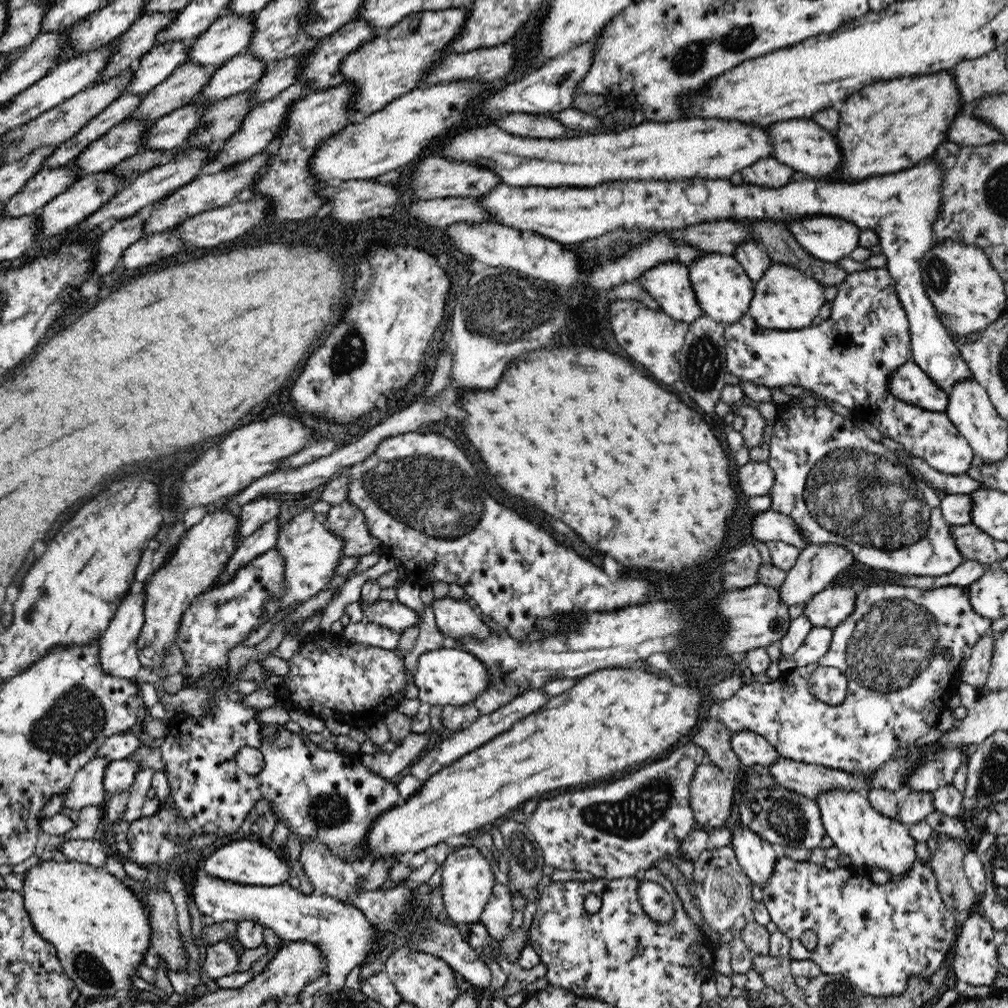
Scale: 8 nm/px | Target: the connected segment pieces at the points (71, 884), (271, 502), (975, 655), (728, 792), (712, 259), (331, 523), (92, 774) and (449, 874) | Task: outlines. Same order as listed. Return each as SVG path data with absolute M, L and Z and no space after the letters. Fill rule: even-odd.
M44 859L41 864L30 868L26 873L24 880L24 907L29 912L30 919L34 929L40 933L42 938L50 941L55 946L55 950L60 959L60 963L64 967L65 973L72 979L76 989L80 991L83 1001L89 1001L94 999L110 998L113 997L118 990L122 989L125 991L131 990L132 996L137 995L137 990L132 987L132 978L136 976L136 968L140 964L144 964L144 958L148 952L152 950L152 925L150 925L150 911L146 910L144 901L140 897L136 896L136 893L124 884L122 879L117 879L116 876L108 873L105 867L93 867L91 864L81 863L78 861L64 861L57 862L49 859Z
M263 496L260 499L244 504L240 508L240 542L244 537L250 536L256 529L259 529L265 522L272 520L278 514L280 500L272 496Z
M988 630L972 648L970 658L964 663L961 682L976 687L983 693L986 691L988 683L995 638L996 636L993 637L992 631Z
M704 762L694 772L688 799L697 827L710 834L725 827L730 818L734 804L734 781L719 766Z
M707 253L700 256L697 262L688 268L691 286L696 293L696 301L706 315L726 326L738 322L749 311L750 302L754 296L754 282L747 276L745 269L734 256Z
M350 501L334 505L326 513L326 527L342 537L344 556L358 557L381 550L382 541L370 533L364 520L364 511Z
M94 757L76 772L70 788L66 791L62 813L68 814L68 809L82 810L104 804L107 795L103 785L104 772L109 761L106 757Z
M464 846L450 853L441 866L441 893L449 920L453 924L479 922L482 911L490 900L493 886L497 883L486 857L478 848Z

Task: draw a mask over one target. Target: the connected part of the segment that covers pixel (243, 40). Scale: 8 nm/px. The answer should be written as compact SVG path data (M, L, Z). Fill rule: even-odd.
M225 13L210 28L191 40L186 63L216 68L234 56L246 53L254 32L254 16Z

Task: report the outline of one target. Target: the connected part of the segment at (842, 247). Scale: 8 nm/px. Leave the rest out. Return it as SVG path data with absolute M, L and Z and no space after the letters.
M805 216L802 221L786 223L786 228L810 255L824 262L838 263L858 248L861 229L849 221L832 216Z

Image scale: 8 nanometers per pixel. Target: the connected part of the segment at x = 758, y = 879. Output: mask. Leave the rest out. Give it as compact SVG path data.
M746 826L732 829L732 848L740 866L746 871L753 884L764 888L764 884L774 872L780 851L772 843L764 840Z

